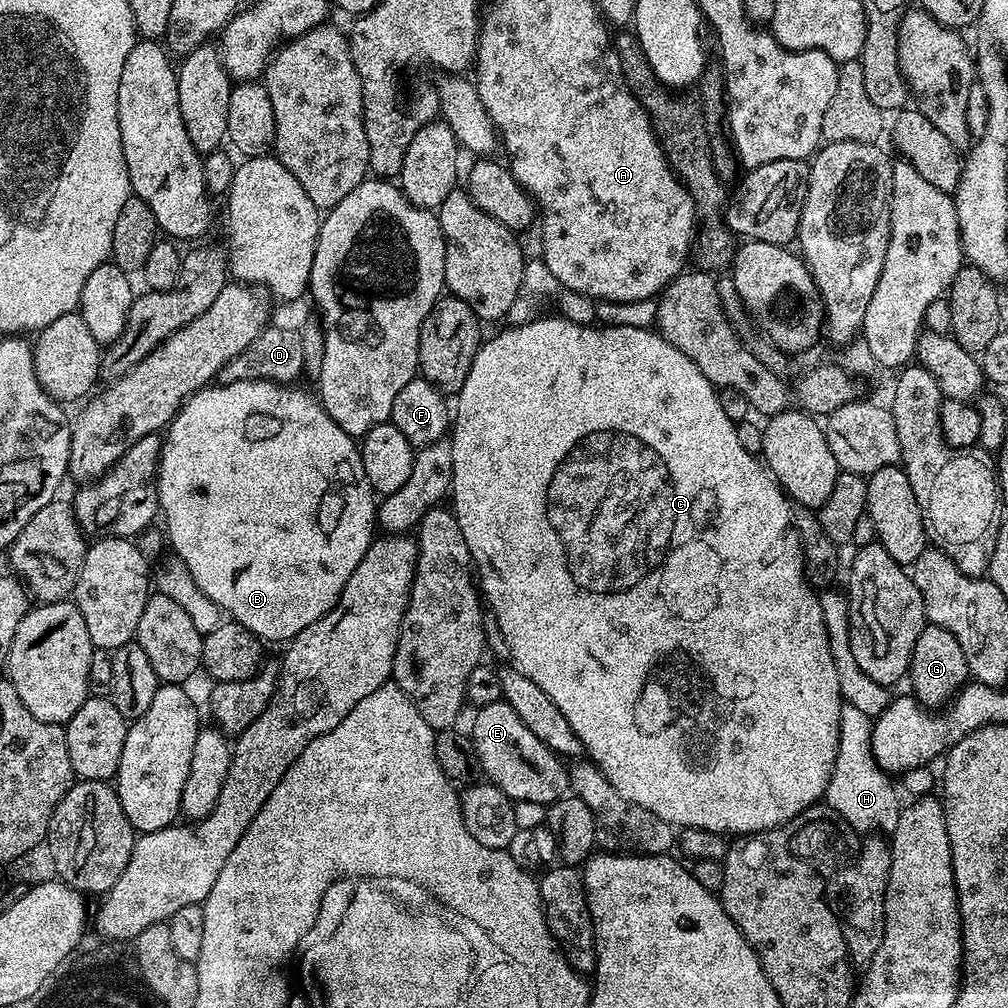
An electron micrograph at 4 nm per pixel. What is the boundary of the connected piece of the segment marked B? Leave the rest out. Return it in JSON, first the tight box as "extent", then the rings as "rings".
{"extent":[156,380,378,642],"rings":[[[239,380],[238,382],[230,382],[229,384],[221,384],[213,382],[207,388],[200,388],[193,396],[189,396],[184,404],[176,412],[176,417],[172,419],[166,431],[162,436],[160,446],[160,464],[156,468],[156,497],[160,503],[158,509],[159,515],[164,516],[164,528],[168,531],[168,540],[172,543],[171,551],[186,564],[186,568],[193,575],[194,582],[198,584],[198,589],[206,594],[207,598],[212,598],[217,606],[220,607],[233,621],[241,624],[246,630],[250,631],[261,641],[281,640],[287,642],[292,640],[299,632],[306,630],[306,626],[310,626],[314,622],[318,622],[318,618],[322,618],[328,611],[338,602],[338,598],[342,594],[342,590],[346,586],[346,582],[350,582],[350,574],[354,574],[354,570],[358,566],[358,562],[362,562],[362,558],[366,554],[366,550],[372,545],[374,533],[372,526],[377,523],[377,507],[378,500],[372,491],[370,482],[366,478],[366,470],[362,466],[362,458],[360,457],[360,449],[357,441],[353,437],[345,434],[342,429],[334,422],[334,418],[330,418],[330,414],[326,414],[323,404],[315,395],[312,396],[302,389],[296,388],[300,386],[285,386],[282,384],[273,384],[271,380]]]}

